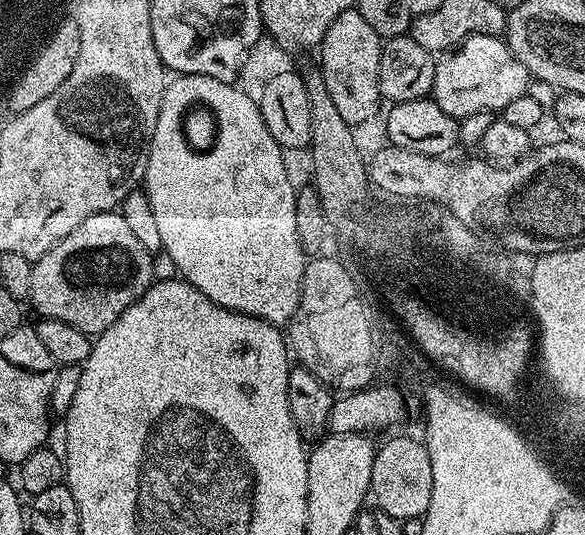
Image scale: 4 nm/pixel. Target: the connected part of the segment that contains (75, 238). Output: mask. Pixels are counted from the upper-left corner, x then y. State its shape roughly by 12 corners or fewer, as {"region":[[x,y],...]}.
{"region":[[121,211],[33,261],[29,303],[96,338],[154,278]]}

